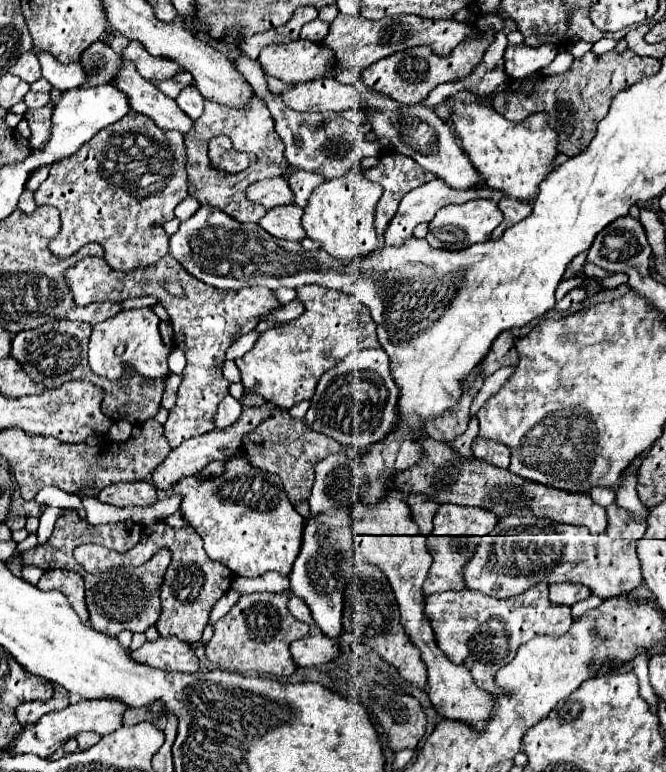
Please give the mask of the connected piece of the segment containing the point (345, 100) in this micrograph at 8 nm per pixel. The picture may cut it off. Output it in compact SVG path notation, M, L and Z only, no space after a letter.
M316 79L316 81L294 85L294 87L290 87L282 93L282 101L294 111L320 111L320 113L322 111L342 113L342 111L348 111L348 109L356 109L360 105L354 87L344 85L338 79Z

